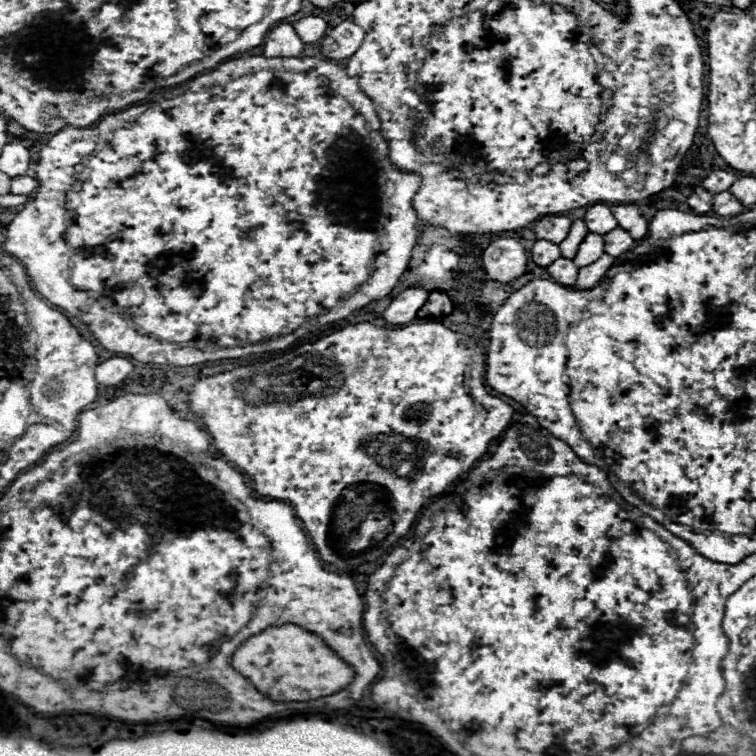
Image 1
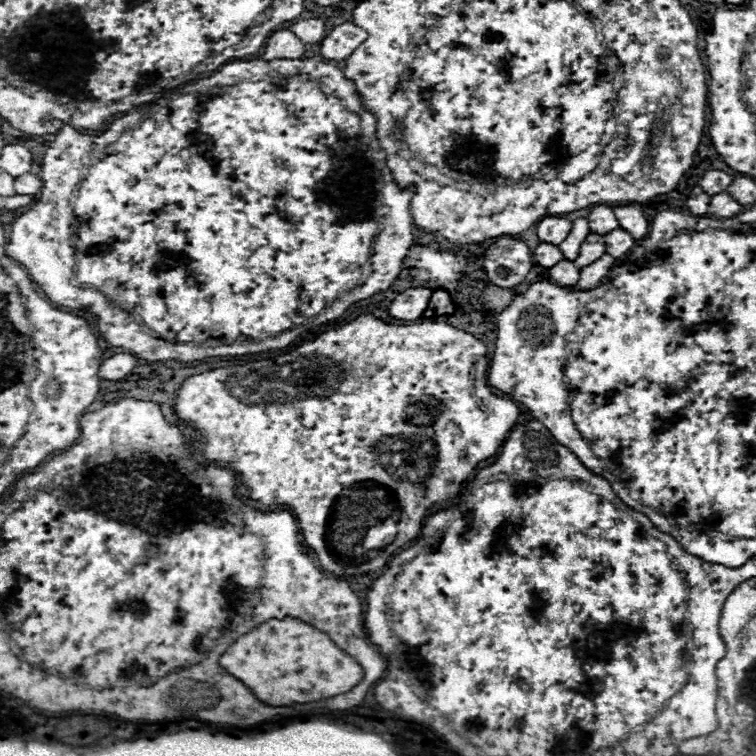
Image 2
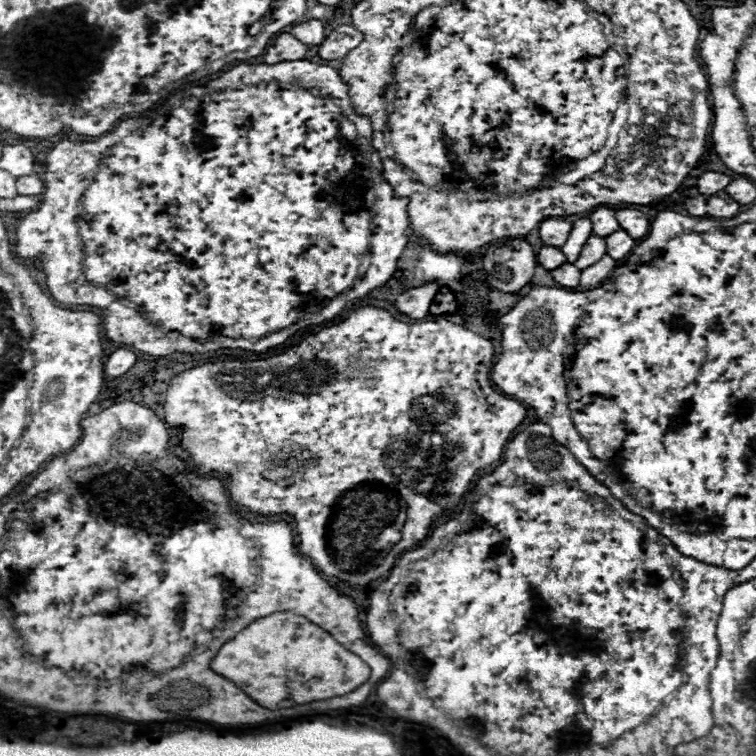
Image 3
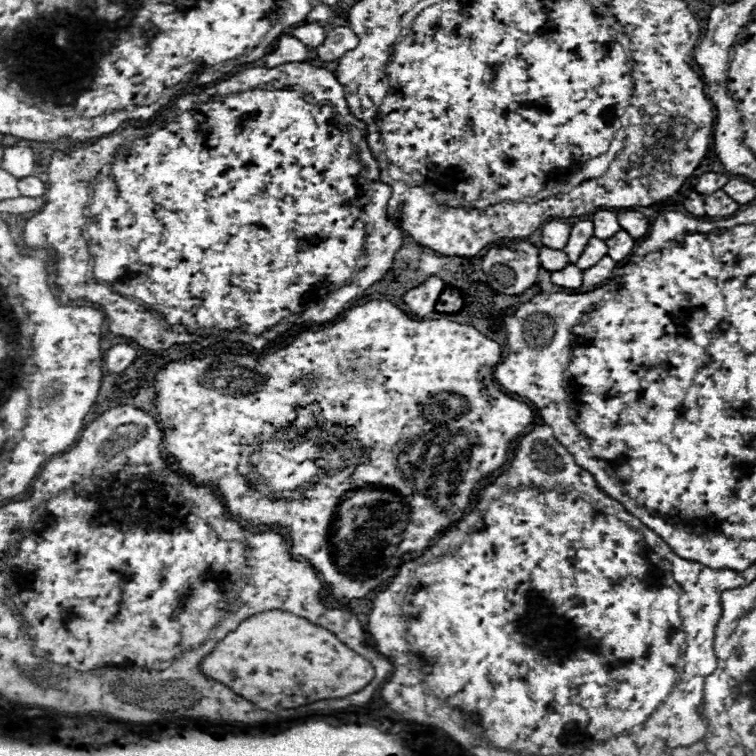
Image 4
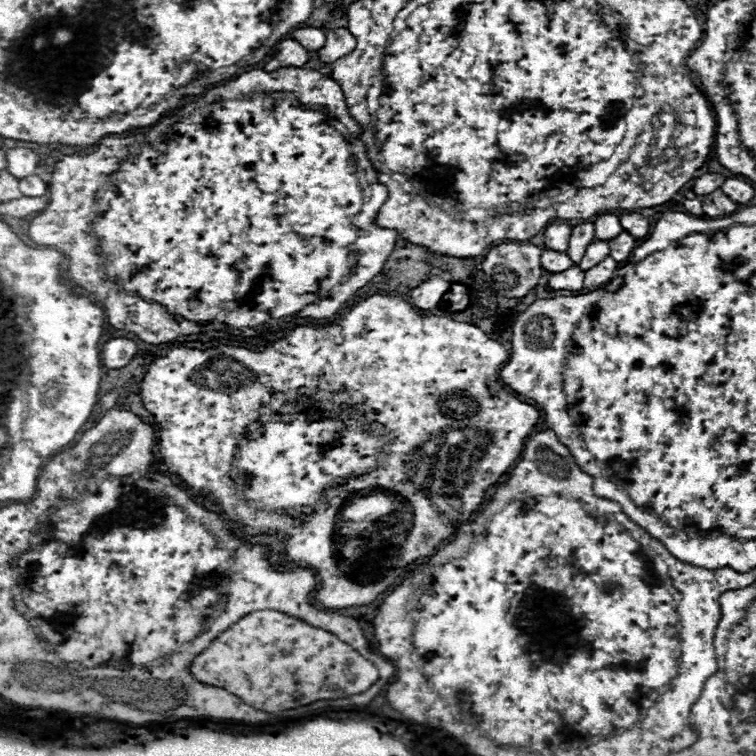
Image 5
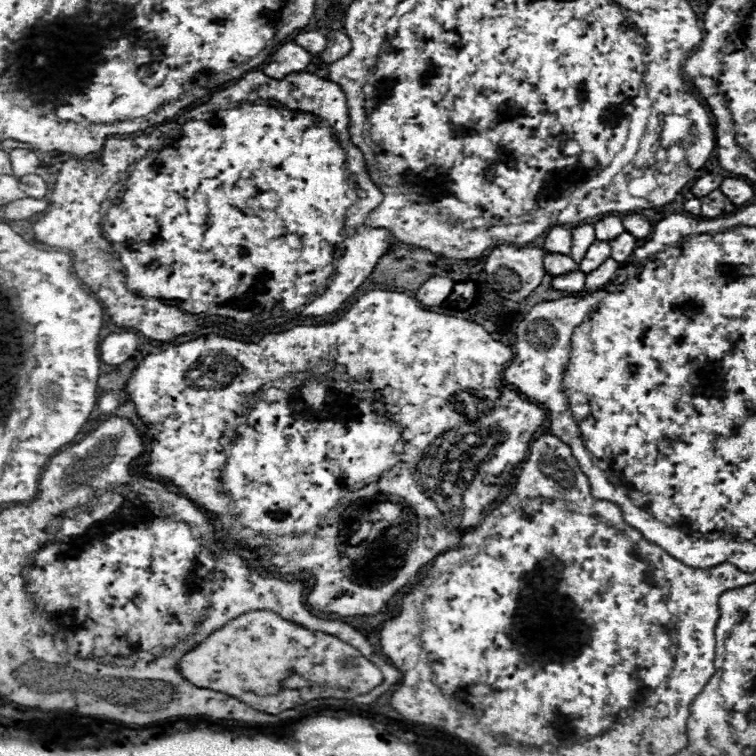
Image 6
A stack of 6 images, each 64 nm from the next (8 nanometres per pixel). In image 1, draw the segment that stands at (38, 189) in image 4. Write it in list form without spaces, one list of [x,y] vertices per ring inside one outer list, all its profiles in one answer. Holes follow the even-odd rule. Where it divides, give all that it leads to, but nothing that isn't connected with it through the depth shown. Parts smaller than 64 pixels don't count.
[[[14,176],[10,180],[10,192],[12,194],[30,194],[36,190],[36,186],[38,186],[38,182],[32,176]]]

